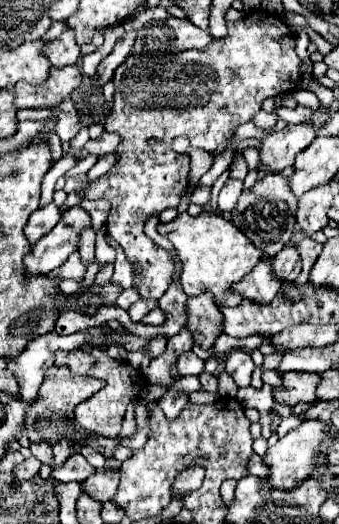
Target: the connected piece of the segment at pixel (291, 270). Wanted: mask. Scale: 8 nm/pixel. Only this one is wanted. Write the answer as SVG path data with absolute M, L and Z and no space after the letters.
M294 233L292 243L286 245L276 257L274 257L274 265L272 265L272 275L282 281L282 283L292 283L300 271L302 271L302 263L300 263L300 255L296 253L296 243L302 241L302 233Z

